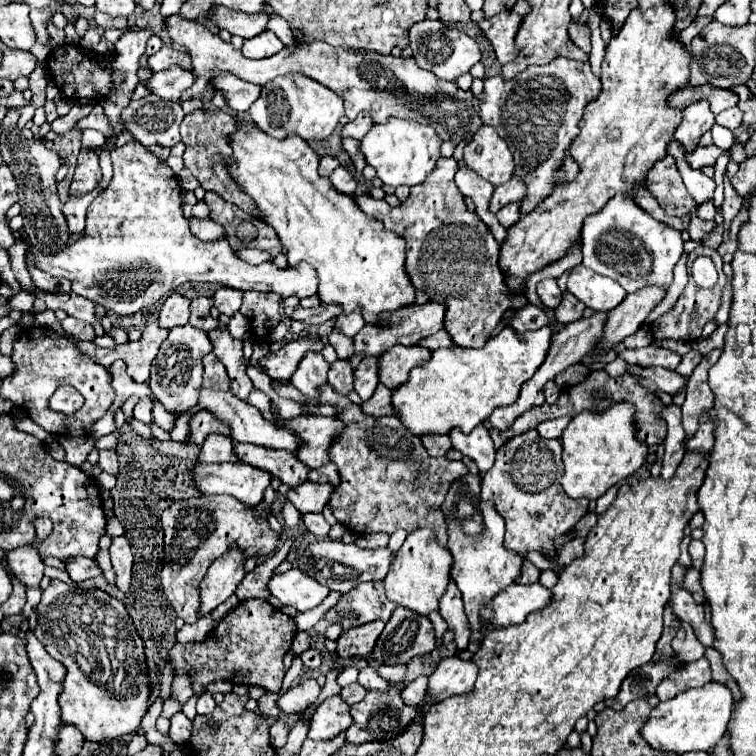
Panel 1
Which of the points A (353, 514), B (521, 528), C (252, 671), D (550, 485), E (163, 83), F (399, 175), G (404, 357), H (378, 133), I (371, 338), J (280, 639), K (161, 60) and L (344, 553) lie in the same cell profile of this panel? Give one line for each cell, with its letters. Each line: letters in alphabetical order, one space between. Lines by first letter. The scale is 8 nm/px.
A
B D
C J
E
F H
G
I
K
L

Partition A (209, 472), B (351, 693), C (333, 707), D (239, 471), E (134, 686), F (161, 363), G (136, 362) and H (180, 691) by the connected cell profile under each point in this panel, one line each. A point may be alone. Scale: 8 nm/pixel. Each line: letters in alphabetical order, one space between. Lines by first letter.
A D
B
C
E
F
G
H

